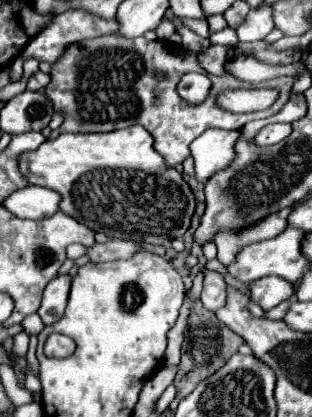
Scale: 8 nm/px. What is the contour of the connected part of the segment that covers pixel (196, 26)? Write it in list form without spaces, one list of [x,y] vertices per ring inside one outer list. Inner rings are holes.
[[[182,20],[182,24],[184,24],[186,28],[190,28],[192,32],[196,32],[198,36],[204,36],[204,38],[210,36],[210,32],[208,32],[208,22],[206,22],[206,20]]]

